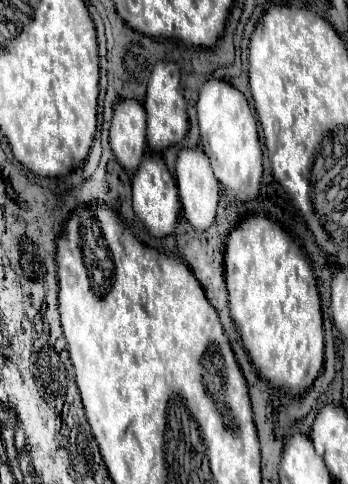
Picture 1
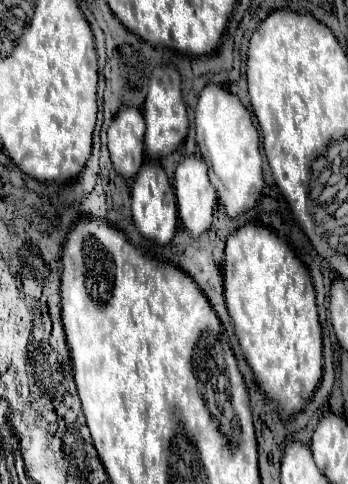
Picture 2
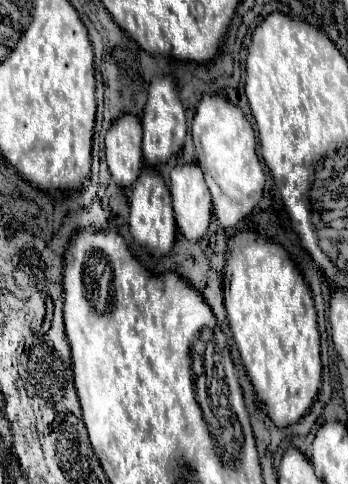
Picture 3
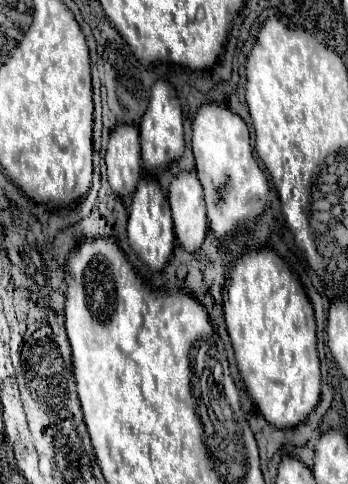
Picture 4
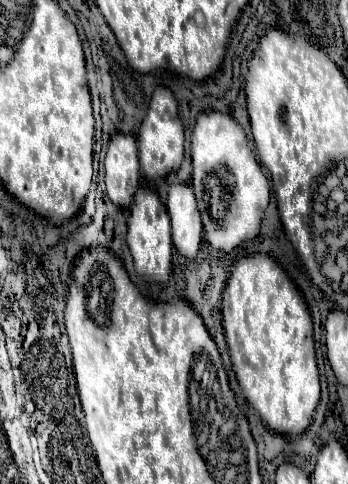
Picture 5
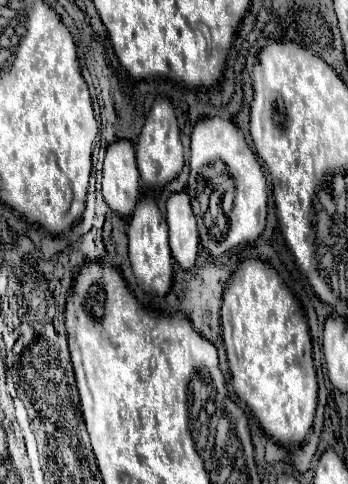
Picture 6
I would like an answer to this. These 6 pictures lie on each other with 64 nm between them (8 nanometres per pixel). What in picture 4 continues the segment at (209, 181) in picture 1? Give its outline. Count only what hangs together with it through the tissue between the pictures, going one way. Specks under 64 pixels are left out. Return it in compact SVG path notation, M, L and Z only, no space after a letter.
M194 172L176 176L168 190L174 234L186 252L196 252L204 242L208 220L204 216L204 196Z

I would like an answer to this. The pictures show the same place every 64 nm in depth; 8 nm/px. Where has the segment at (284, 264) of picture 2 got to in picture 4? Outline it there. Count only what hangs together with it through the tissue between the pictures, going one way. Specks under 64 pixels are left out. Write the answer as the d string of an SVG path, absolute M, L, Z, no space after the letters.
M266 248L266 250L250 250L250 252L246 252L240 258L240 262L234 264L232 272L228 274L228 284L224 288L224 318L226 318L228 336L230 336L230 342L232 342L232 348L234 348L234 358L236 358L240 374L242 374L244 386L246 386L250 398L254 400L256 408L260 410L260 414L266 418L266 422L270 422L276 428L296 428L296 426L300 426L310 416L310 412L314 410L314 406L318 404L318 398L320 398L320 360L318 360L318 352L316 352L314 310L312 310L312 304L310 304L310 300L308 300L298 276L288 268L288 264L274 250Z

